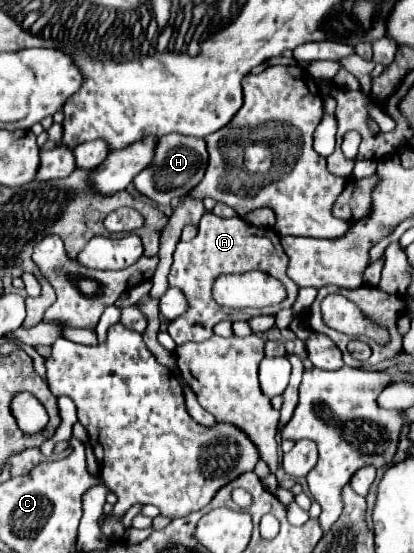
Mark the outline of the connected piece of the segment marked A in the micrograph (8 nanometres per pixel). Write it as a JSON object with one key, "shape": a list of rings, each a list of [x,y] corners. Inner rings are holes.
{"shape":[[[206,213],[200,221],[200,231],[192,241],[180,241],[174,251],[174,263],[170,269],[170,287],[178,287],[186,299],[188,299],[188,311],[174,319],[168,327],[170,337],[176,345],[182,345],[186,341],[206,341],[212,335],[212,327],[220,323],[222,319],[228,321],[248,321],[254,315],[276,315],[280,309],[288,309],[294,305],[298,287],[286,277],[286,265],[288,257],[282,251],[280,237],[274,229],[268,227],[254,227],[242,217],[216,217],[214,213]],[[246,271],[262,271],[276,279],[280,279],[288,291],[288,297],[284,303],[268,307],[268,309],[242,309],[242,311],[230,311],[222,309],[214,297],[212,297],[212,283],[218,275],[242,274]]]}

